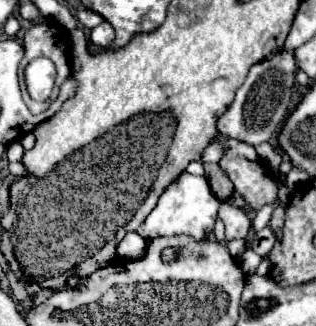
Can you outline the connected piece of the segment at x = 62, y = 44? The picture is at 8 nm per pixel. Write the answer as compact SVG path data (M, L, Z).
M44 20L40 24L34 24L26 34L24 34L24 58L20 64L20 70L24 70L24 66L38 58L50 58L56 66L56 82L54 82L54 90L50 100L54 100L60 92L62 82L68 80L70 76L70 34L66 28L54 26L50 20Z

